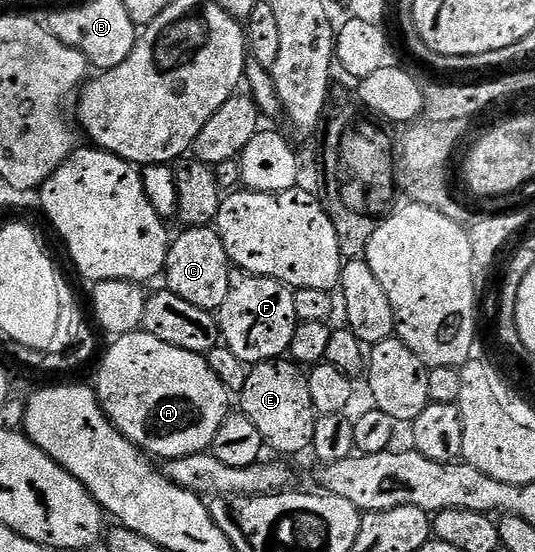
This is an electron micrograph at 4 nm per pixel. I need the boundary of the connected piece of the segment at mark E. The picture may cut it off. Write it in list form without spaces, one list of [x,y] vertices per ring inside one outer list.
[[[288,358],[264,360],[249,371],[246,386],[238,393],[238,400],[244,407],[241,408],[243,415],[258,426],[258,434],[262,434],[269,449],[276,451],[273,453],[288,454],[284,452],[311,449],[318,413],[310,398],[308,378],[301,365]]]

